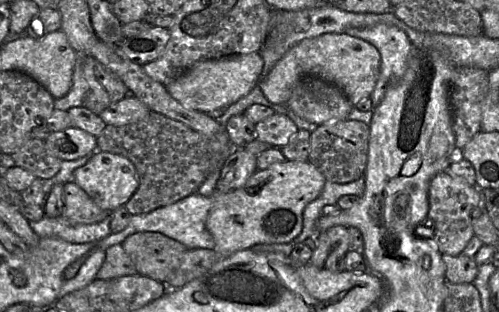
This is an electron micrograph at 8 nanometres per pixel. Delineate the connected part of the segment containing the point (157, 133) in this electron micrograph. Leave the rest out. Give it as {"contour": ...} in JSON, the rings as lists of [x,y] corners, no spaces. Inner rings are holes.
{"contour":[[[151,111],[145,118],[132,124],[106,125],[97,137],[97,146],[101,152],[126,157],[136,168],[139,185],[125,204],[131,215],[149,213],[196,193],[207,176],[207,139],[182,122],[157,112]]]}

